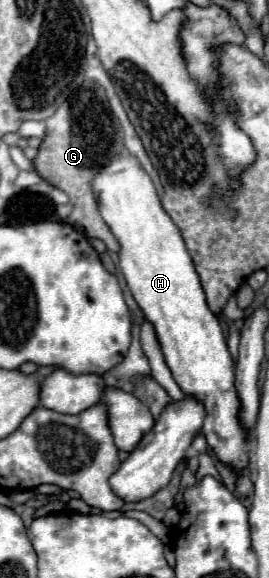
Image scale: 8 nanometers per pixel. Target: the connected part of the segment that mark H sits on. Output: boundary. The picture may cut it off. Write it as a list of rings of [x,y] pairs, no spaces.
[[[116,155],[96,173],[92,191],[98,199],[104,223],[120,243],[118,265],[144,317],[154,323],[162,353],[176,383],[186,395],[200,399],[206,407],[208,417],[202,431],[208,445],[222,463],[236,471],[242,469],[250,459],[250,439],[238,421],[240,399],[234,389],[234,363],[218,317],[208,309],[184,239],[168,213],[164,213],[150,175],[134,155]]]

